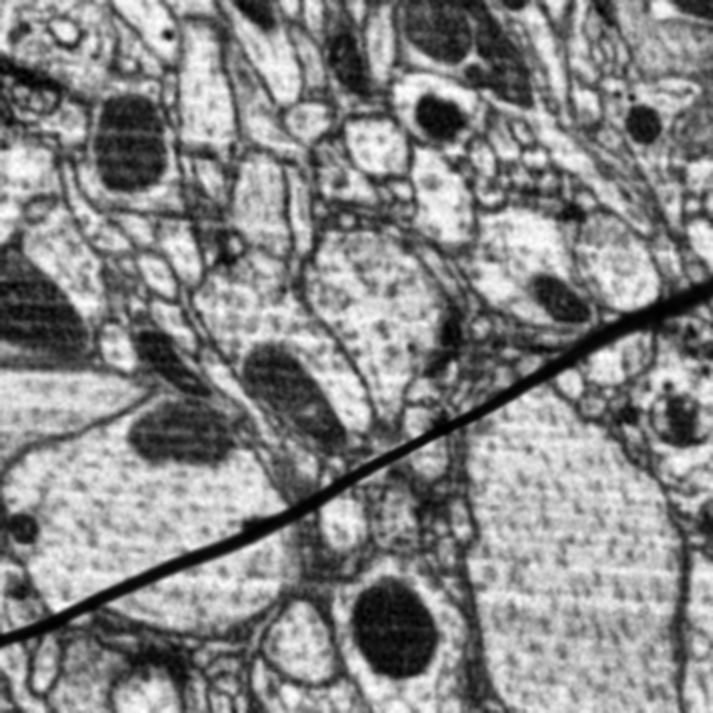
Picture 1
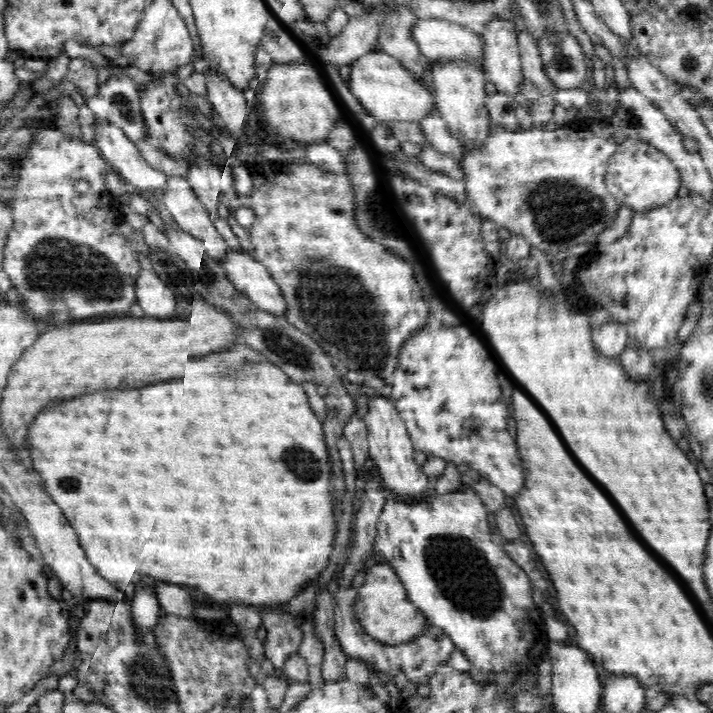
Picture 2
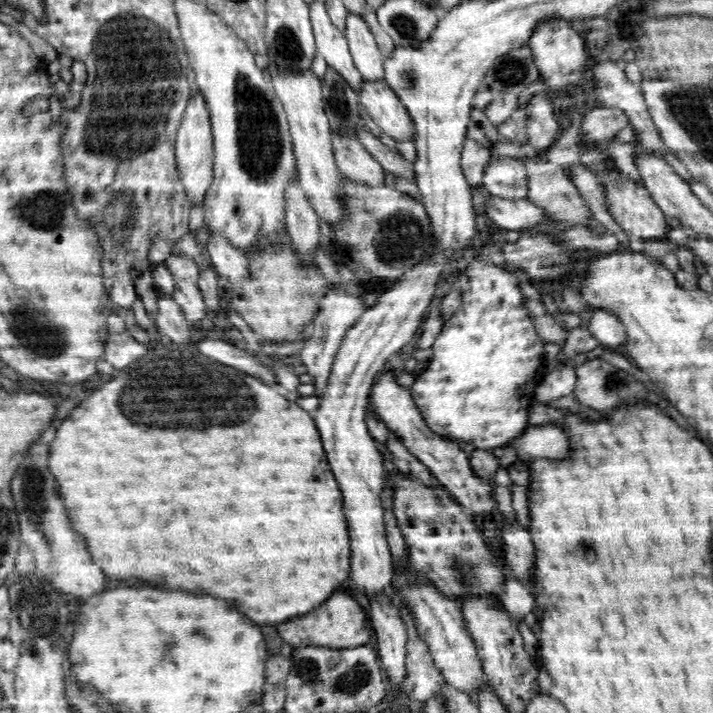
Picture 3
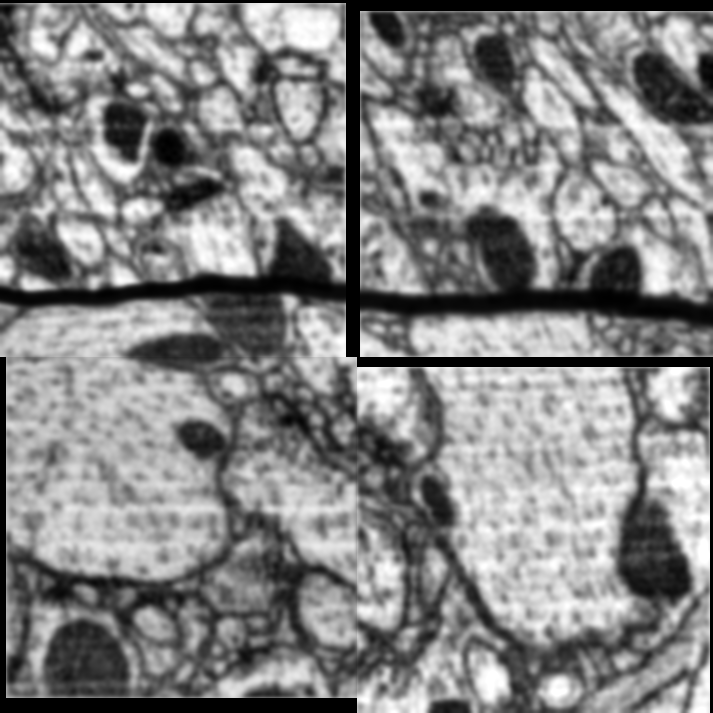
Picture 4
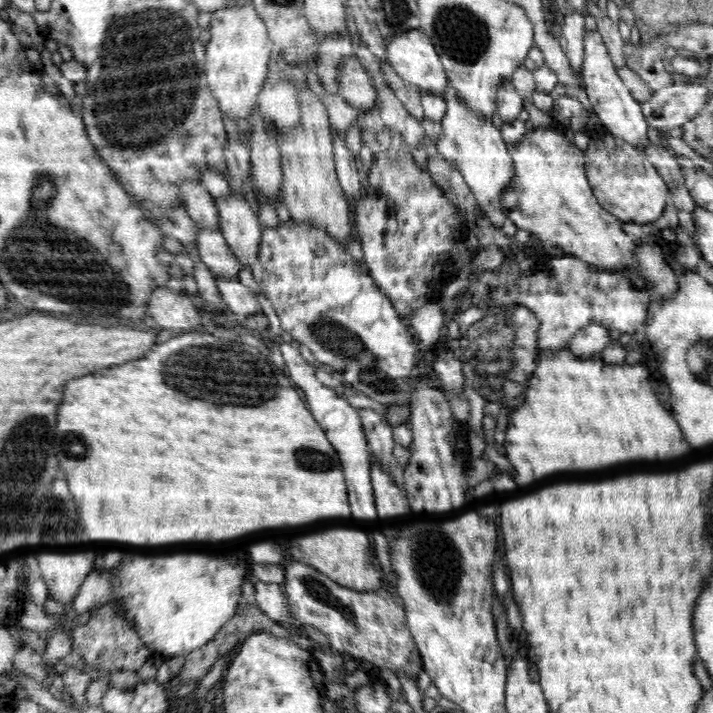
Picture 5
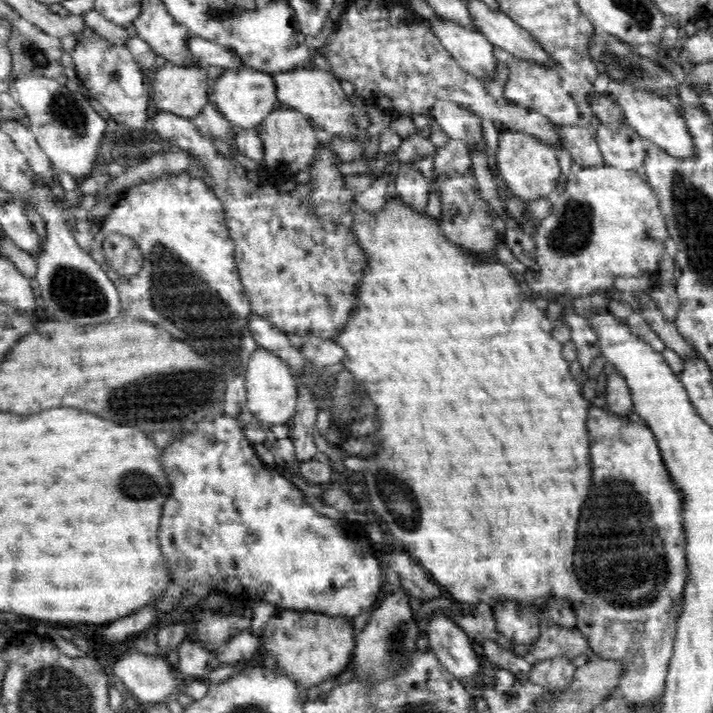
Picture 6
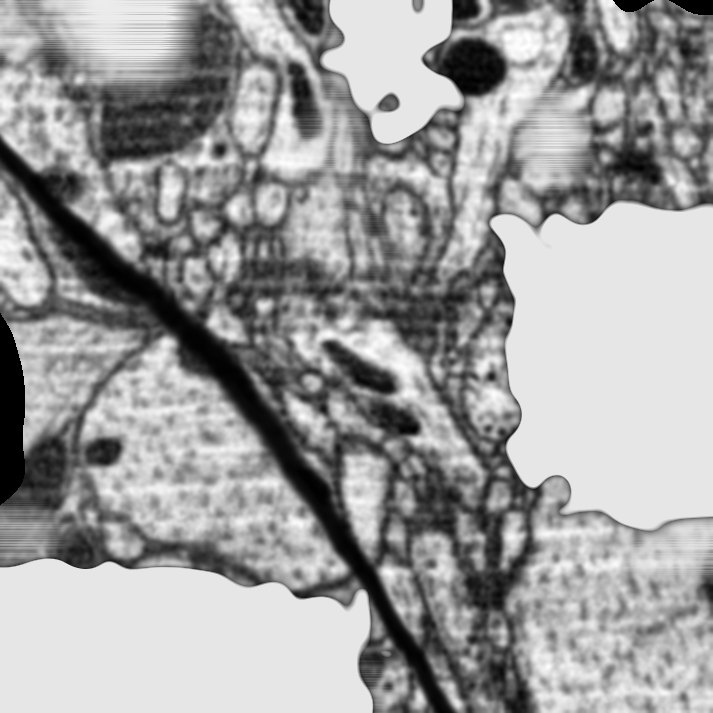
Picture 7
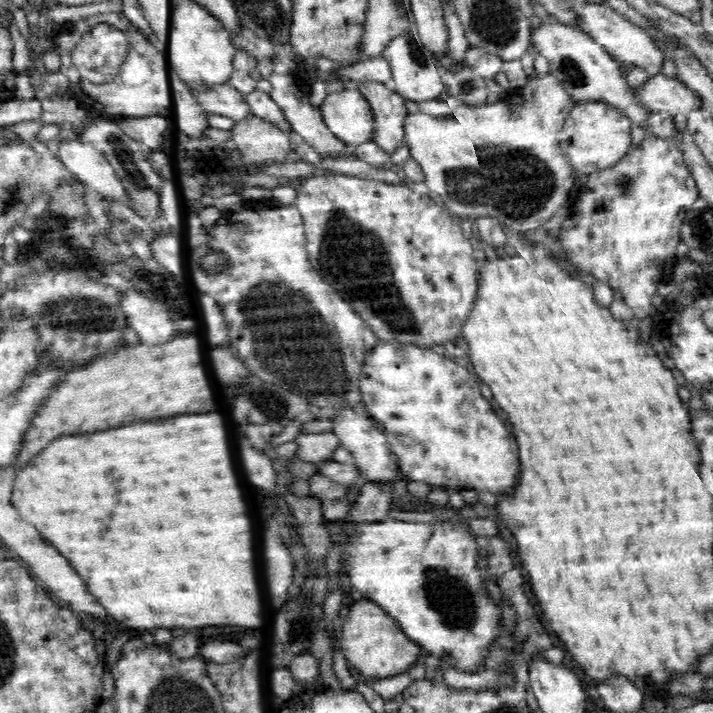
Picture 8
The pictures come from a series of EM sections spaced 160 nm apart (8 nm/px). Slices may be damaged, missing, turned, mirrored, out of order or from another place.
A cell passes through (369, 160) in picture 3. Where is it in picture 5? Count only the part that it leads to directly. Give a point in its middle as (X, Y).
(356, 86)

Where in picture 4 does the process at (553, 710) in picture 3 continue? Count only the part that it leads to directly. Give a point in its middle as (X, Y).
(492, 676)

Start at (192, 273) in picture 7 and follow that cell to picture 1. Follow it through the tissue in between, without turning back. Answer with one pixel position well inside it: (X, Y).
(153, 269)

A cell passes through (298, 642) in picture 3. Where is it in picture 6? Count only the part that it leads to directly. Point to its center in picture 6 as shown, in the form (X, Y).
(310, 648)

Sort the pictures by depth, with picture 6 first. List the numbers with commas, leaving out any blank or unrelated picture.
6, 4, 8, 2, 1, 5, 7, 3

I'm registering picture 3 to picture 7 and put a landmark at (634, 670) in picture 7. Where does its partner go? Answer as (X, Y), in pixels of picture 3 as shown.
(641, 641)

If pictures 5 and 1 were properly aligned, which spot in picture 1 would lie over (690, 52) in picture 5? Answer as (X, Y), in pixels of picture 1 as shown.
(695, 118)

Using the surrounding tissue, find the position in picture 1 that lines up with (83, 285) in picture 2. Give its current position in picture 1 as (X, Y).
(30, 321)

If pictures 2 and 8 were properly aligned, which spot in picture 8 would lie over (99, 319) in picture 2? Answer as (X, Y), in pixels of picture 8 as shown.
(102, 360)

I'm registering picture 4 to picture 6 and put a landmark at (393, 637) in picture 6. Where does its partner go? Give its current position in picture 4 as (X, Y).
(416, 639)

